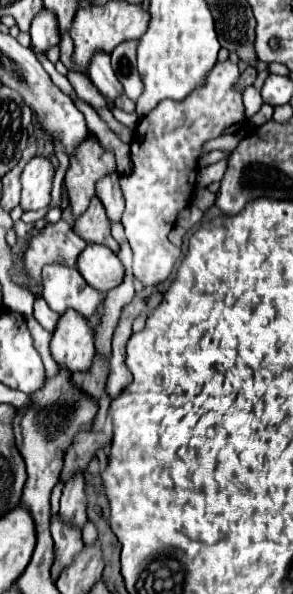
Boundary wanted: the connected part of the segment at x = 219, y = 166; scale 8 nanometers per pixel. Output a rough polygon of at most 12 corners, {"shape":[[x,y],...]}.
{"shape":[[227,160],[199,168],[197,184],[209,186],[225,174]]}

